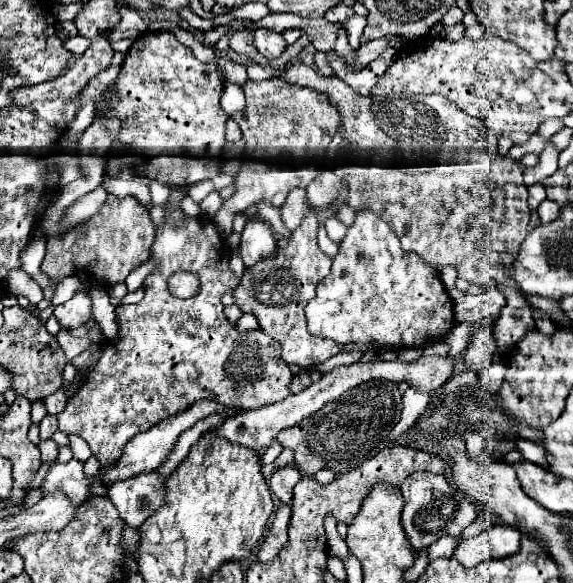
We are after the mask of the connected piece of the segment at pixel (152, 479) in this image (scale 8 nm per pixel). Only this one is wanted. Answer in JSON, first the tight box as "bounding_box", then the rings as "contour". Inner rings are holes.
{"bounding_box":[105,470,167,528],"contour":[[[149,470],[149,472],[141,472],[135,474],[131,478],[113,482],[111,486],[107,486],[105,498],[109,498],[113,502],[113,506],[119,510],[119,516],[133,528],[139,528],[155,510],[159,510],[159,506],[165,504],[167,500],[167,476],[161,476],[157,470]]]}

